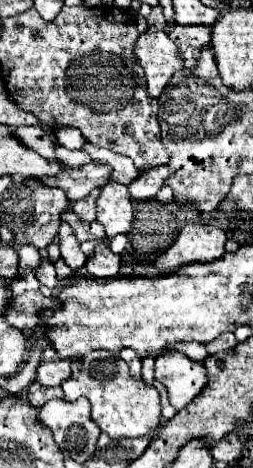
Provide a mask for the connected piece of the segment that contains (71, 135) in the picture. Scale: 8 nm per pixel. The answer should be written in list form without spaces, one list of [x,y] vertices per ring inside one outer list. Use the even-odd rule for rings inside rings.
[[[73,127],[58,129],[56,137],[60,144],[64,145],[70,150],[82,150],[85,142],[81,132]]]

